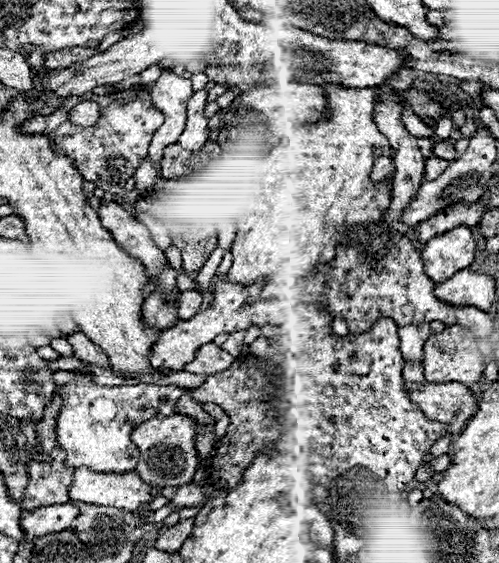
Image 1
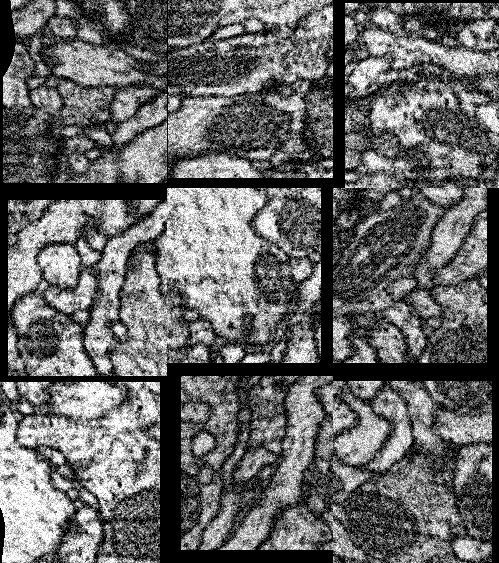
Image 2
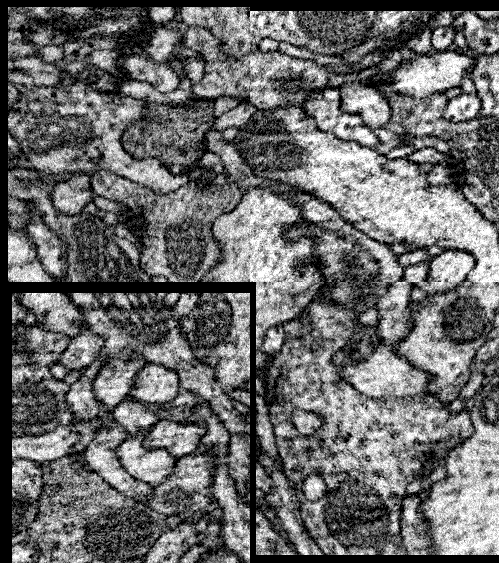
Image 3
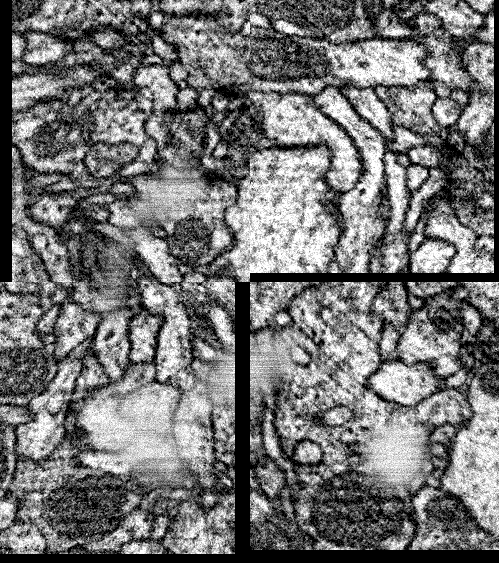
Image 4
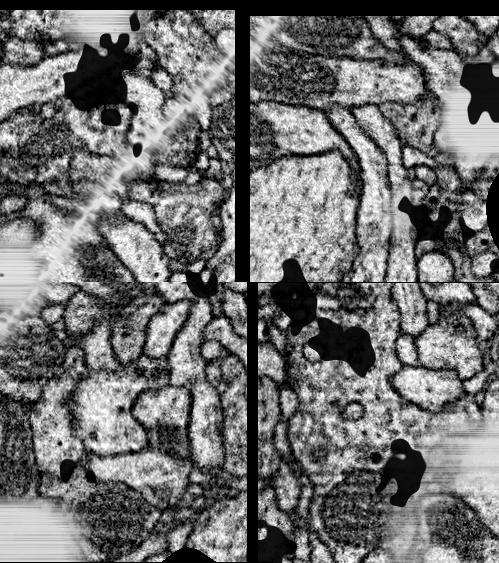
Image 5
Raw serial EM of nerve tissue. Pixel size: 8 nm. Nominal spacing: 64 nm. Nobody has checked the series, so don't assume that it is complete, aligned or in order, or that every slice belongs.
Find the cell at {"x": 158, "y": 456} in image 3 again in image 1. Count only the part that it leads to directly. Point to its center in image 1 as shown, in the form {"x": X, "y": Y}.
{"x": 96, "y": 429}

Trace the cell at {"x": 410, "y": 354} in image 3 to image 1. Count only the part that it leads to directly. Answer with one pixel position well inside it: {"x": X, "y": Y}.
{"x": 452, "y": 357}

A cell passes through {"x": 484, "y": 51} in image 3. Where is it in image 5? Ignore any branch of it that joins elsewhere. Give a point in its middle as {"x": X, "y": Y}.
{"x": 466, "y": 39}

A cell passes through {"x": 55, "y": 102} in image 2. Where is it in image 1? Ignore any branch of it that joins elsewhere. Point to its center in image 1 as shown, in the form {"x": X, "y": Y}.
{"x": 444, "y": 128}

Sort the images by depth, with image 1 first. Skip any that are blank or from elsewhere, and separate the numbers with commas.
1, 5, 4, 2, 3

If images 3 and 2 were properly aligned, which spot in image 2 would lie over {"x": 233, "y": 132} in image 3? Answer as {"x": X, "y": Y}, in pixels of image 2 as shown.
{"x": 280, "y": 115}

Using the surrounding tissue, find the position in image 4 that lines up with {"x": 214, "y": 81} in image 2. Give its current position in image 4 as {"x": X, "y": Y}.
{"x": 274, "y": 74}

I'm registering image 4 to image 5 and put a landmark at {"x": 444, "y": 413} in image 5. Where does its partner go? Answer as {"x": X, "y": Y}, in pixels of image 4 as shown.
{"x": 430, "y": 408}

